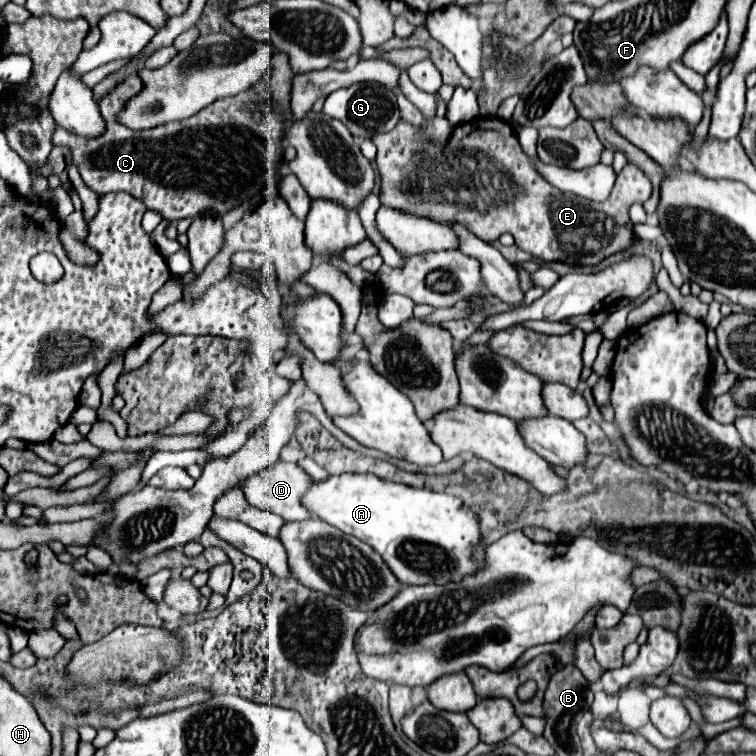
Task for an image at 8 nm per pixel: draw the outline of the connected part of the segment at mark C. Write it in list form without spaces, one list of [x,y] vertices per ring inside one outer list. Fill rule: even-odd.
[[[276,53],[270,75],[274,79],[262,79],[236,97],[214,101],[190,119],[164,123],[144,131],[132,131],[118,121],[118,113],[126,107],[128,99],[136,97],[144,89],[144,83],[134,73],[98,103],[106,121],[106,131],[102,137],[88,141],[64,131],[62,127],[56,127],[52,143],[68,145],[72,149],[72,159],[78,165],[84,183],[92,191],[98,195],[126,191],[136,199],[142,199],[148,209],[160,213],[168,221],[196,217],[204,211],[224,215],[242,203],[258,207],[268,179],[268,175],[262,173],[270,173],[270,169],[274,169],[280,175],[280,167],[284,165],[282,145],[286,115],[290,113],[290,85],[296,75],[290,67],[288,55]],[[274,101],[282,107],[282,111],[268,115],[262,109],[244,109],[250,103],[270,105]],[[254,173],[258,173],[256,187]]]

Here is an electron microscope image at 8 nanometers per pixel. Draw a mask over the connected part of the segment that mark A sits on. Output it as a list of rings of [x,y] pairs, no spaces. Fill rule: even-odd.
[[[344,473],[326,479],[324,483],[314,483],[304,497],[304,505],[322,521],[338,527],[340,531],[354,535],[368,543],[382,559],[392,567],[392,573],[400,579],[402,585],[446,585],[460,583],[466,575],[478,573],[484,569],[484,551],[486,543],[482,541],[480,517],[458,497],[448,493],[430,491],[424,487],[410,487],[404,483],[384,481],[372,473],[356,475]]]

